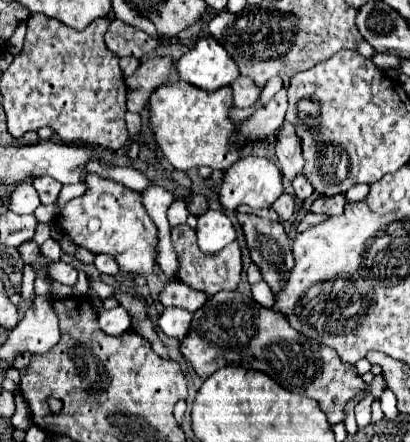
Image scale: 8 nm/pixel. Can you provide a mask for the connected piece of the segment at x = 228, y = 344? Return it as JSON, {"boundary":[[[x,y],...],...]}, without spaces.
{"boundary":[[[219,292],[209,298],[207,304],[193,314],[191,332],[179,350],[201,378],[209,378],[219,368],[231,364],[265,372],[285,390],[317,400],[331,424],[345,420],[345,404],[359,392],[379,400],[387,388],[383,376],[375,376],[371,384],[365,384],[357,370],[345,364],[333,348],[307,340],[291,328],[283,314],[263,308],[239,292]]]}

